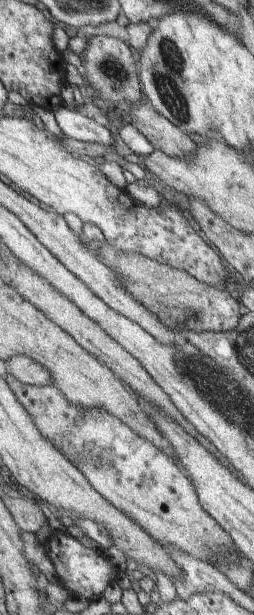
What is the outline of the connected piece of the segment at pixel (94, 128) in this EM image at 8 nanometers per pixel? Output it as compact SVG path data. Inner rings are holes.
M65 106L55 109L54 114L65 138L72 138L78 142L97 142L102 146L113 146L109 129L100 122L81 115L78 111L70 111Z

